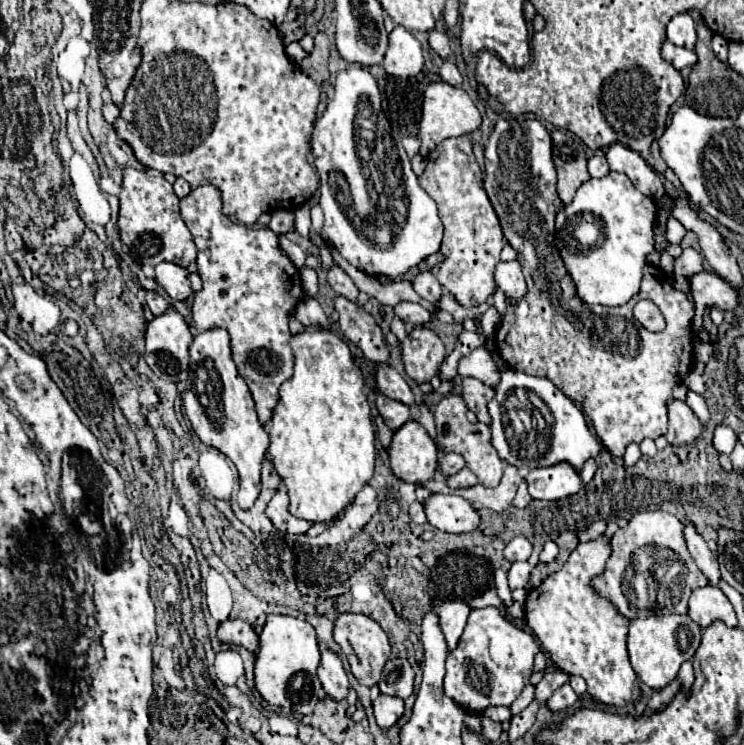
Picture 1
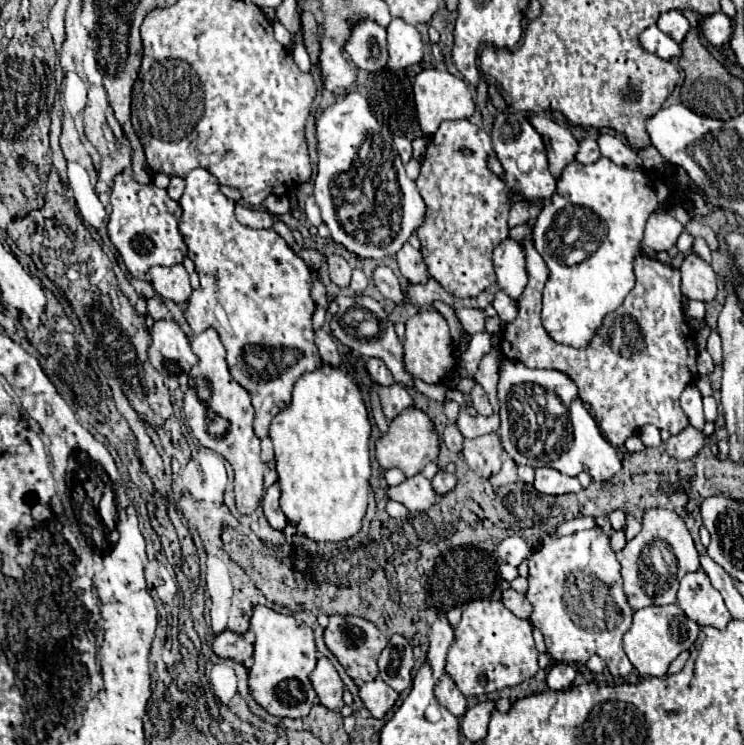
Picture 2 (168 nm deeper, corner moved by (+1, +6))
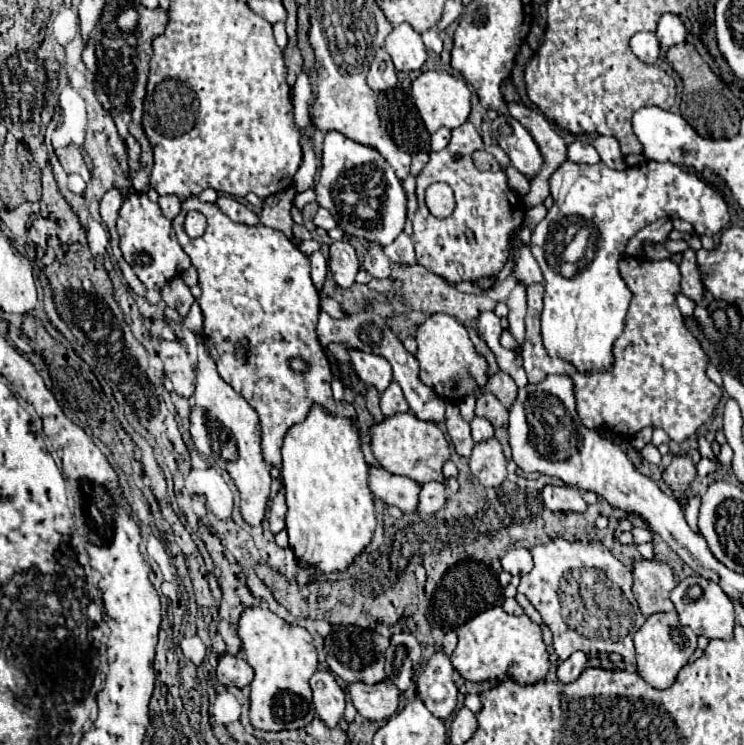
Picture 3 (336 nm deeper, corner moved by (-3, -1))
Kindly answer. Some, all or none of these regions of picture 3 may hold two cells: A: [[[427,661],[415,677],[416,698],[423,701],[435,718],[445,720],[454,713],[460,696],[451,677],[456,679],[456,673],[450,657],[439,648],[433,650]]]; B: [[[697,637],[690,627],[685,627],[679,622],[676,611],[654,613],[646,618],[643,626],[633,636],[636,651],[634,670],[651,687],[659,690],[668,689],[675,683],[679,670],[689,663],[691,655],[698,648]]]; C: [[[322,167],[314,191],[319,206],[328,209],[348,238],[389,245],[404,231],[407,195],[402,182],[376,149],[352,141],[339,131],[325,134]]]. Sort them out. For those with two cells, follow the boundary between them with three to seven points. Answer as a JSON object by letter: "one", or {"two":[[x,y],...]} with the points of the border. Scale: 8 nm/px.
{"A":"one","B":"one","C":"one"}

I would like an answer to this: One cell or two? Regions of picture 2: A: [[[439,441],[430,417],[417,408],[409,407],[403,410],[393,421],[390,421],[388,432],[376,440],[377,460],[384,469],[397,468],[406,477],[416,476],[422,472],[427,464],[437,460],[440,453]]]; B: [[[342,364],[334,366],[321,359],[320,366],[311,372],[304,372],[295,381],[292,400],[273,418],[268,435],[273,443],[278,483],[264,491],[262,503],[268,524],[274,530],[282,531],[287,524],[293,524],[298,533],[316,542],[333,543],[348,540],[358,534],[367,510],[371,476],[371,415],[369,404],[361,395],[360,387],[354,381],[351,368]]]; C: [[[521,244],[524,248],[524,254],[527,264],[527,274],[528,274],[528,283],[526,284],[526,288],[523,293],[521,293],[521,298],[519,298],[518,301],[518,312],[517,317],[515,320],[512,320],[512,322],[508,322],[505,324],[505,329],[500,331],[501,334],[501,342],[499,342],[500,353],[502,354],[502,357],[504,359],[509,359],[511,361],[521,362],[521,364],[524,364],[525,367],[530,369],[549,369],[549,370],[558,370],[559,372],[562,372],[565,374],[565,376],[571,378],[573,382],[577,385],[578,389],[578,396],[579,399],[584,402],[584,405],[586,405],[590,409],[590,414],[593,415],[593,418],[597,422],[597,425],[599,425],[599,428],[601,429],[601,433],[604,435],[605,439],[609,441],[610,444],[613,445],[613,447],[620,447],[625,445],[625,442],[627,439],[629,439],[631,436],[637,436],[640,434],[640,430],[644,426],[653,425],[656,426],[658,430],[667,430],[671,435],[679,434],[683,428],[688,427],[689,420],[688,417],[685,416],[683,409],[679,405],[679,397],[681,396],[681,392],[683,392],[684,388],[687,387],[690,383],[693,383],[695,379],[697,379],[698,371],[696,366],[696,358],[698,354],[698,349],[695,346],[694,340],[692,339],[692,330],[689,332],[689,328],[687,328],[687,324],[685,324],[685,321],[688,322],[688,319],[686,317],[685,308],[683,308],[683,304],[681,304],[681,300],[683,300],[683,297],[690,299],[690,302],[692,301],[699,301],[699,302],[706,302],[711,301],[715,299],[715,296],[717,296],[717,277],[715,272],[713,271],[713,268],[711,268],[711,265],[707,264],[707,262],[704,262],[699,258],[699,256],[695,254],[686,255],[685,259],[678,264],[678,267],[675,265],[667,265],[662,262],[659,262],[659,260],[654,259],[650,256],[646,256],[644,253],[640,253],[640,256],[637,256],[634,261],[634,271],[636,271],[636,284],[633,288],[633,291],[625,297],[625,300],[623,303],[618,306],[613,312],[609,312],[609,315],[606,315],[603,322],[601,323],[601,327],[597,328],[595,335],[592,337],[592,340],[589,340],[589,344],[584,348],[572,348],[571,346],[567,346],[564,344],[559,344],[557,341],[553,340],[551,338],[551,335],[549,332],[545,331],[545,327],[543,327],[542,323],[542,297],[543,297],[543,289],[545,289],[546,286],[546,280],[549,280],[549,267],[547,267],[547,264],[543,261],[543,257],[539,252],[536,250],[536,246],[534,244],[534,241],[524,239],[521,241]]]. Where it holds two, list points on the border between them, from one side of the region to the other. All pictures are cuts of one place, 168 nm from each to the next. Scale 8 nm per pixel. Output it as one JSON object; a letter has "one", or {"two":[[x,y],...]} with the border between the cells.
{"A":"one","B":{"two":[[278,483],[279,507],[289,523]]},"C":{"two":[[678,267],[680,290],[684,295]]}}

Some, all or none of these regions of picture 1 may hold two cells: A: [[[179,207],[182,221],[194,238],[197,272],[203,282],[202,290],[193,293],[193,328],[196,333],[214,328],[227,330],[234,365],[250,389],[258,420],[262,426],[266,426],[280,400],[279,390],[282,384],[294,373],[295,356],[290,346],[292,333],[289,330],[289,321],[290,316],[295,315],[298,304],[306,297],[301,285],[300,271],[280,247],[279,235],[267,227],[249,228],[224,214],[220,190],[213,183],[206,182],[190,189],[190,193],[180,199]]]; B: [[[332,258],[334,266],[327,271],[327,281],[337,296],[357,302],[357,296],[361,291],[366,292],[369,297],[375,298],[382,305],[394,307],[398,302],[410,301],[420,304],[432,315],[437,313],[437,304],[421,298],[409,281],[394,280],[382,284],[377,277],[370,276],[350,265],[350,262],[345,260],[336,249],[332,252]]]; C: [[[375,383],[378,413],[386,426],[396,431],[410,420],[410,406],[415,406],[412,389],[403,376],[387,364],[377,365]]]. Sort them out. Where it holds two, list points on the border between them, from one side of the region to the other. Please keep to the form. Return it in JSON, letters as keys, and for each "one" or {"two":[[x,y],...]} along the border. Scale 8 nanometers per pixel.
{"A":"one","B":{"two":[[334,265],[339,266],[349,276],[358,291]]},"C":{"two":[[378,392],[402,401],[409,406]]}}

